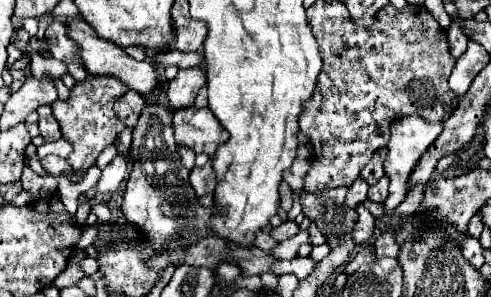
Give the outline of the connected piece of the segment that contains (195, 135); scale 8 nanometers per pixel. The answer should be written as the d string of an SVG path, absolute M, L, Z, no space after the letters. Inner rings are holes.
M189 107L185 111L177 111L173 115L173 129L179 145L191 147L195 153L207 153L209 157L213 157L217 147L229 139L229 133L207 107Z

